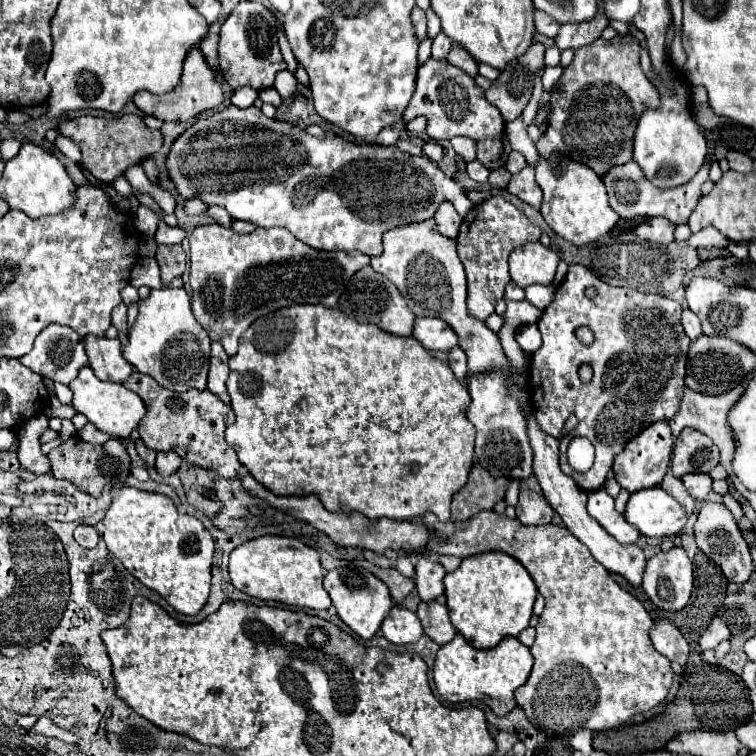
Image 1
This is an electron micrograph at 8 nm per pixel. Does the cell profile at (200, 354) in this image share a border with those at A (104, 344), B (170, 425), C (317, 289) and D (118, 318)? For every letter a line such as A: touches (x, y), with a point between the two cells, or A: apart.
A: touches (126, 358)
B: touches (164, 386)
C: touches (199, 322)
D: touches (127, 339)

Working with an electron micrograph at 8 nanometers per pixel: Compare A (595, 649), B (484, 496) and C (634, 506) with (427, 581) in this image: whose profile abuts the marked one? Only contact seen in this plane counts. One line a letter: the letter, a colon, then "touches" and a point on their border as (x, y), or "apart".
A: touches (426, 555)
B: apart
C: apart

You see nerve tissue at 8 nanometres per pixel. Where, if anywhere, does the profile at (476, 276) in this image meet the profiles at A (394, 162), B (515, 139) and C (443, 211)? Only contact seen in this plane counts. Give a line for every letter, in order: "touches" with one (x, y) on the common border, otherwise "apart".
A: touches (467, 211)
B: apart
C: touches (459, 228)

